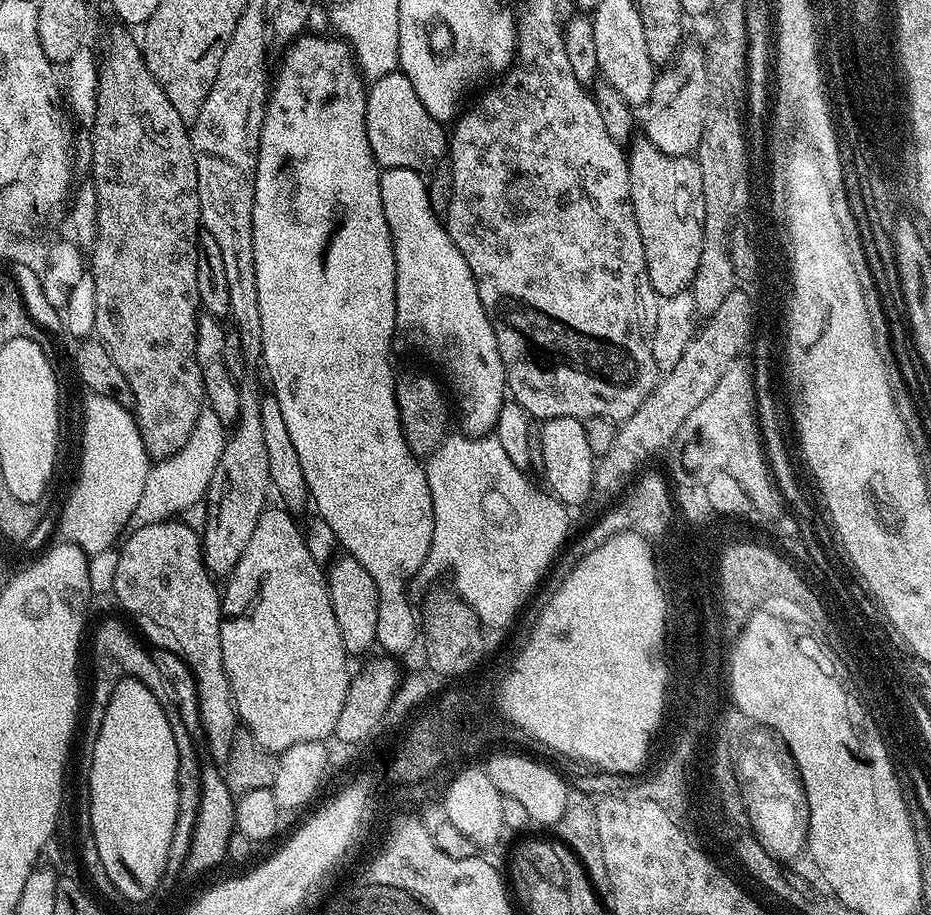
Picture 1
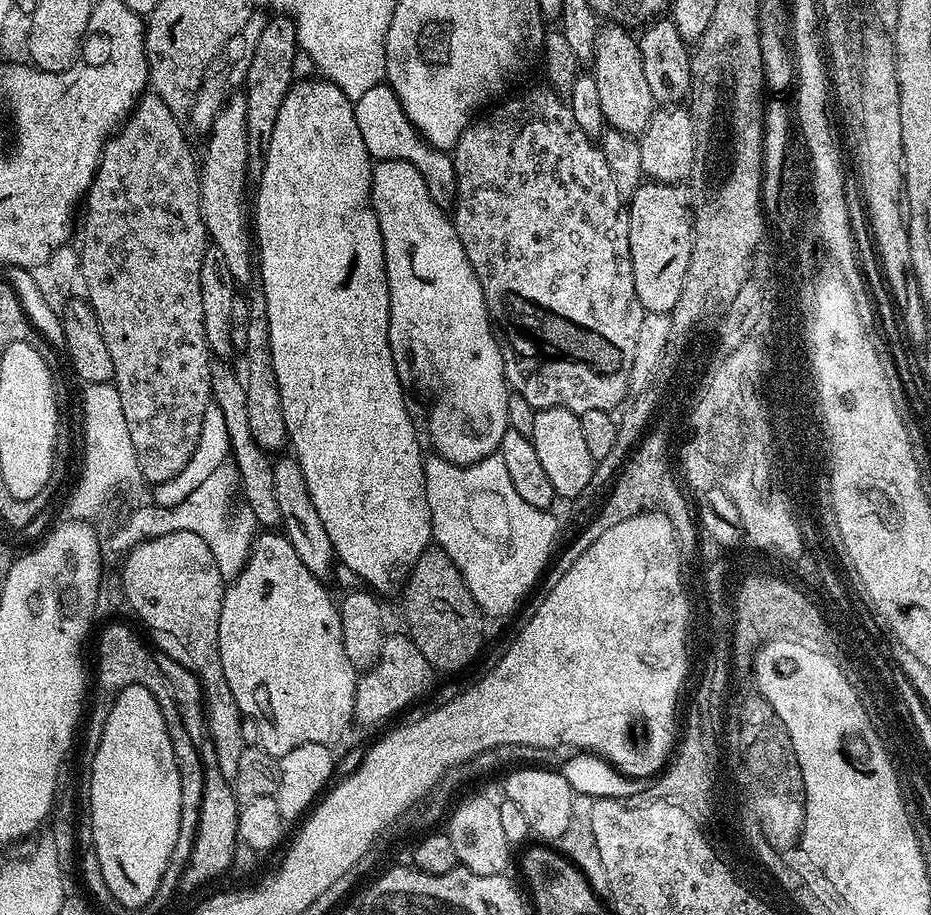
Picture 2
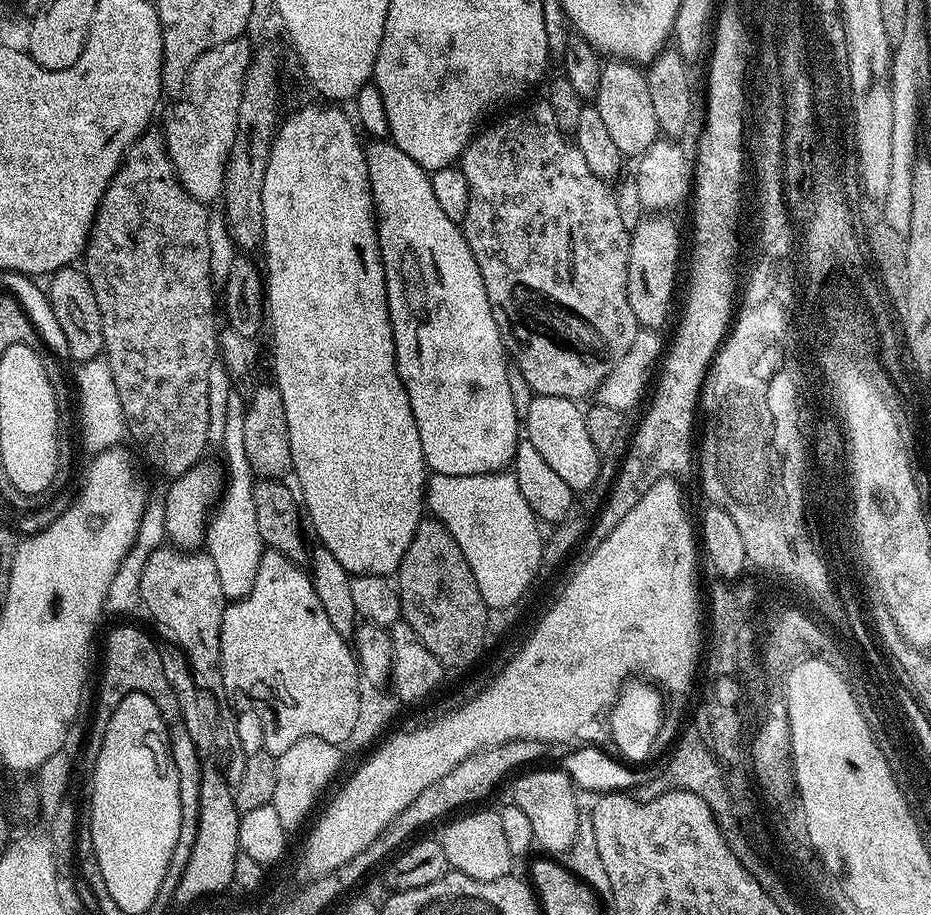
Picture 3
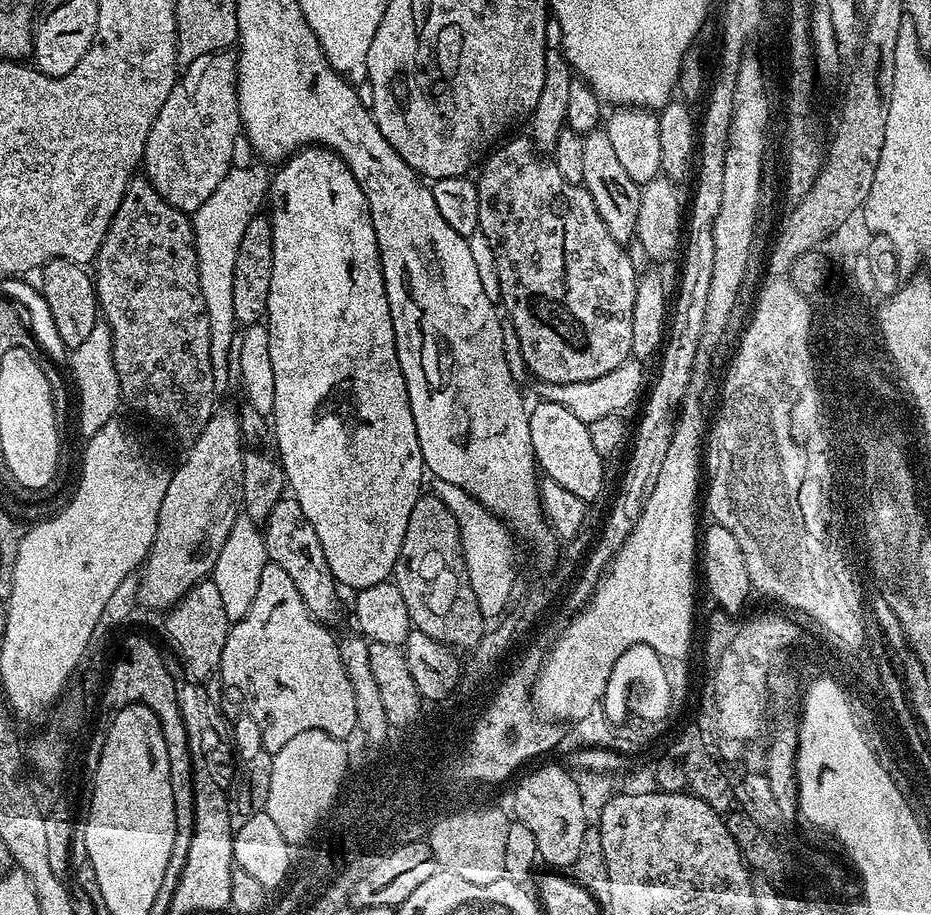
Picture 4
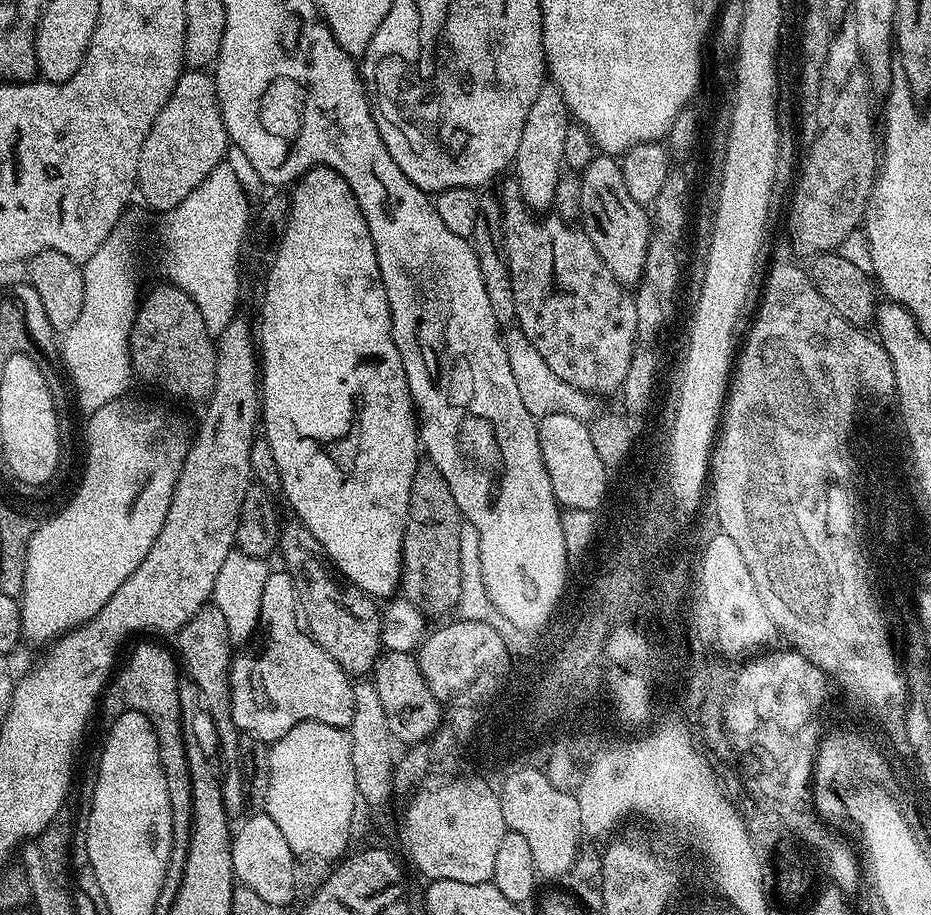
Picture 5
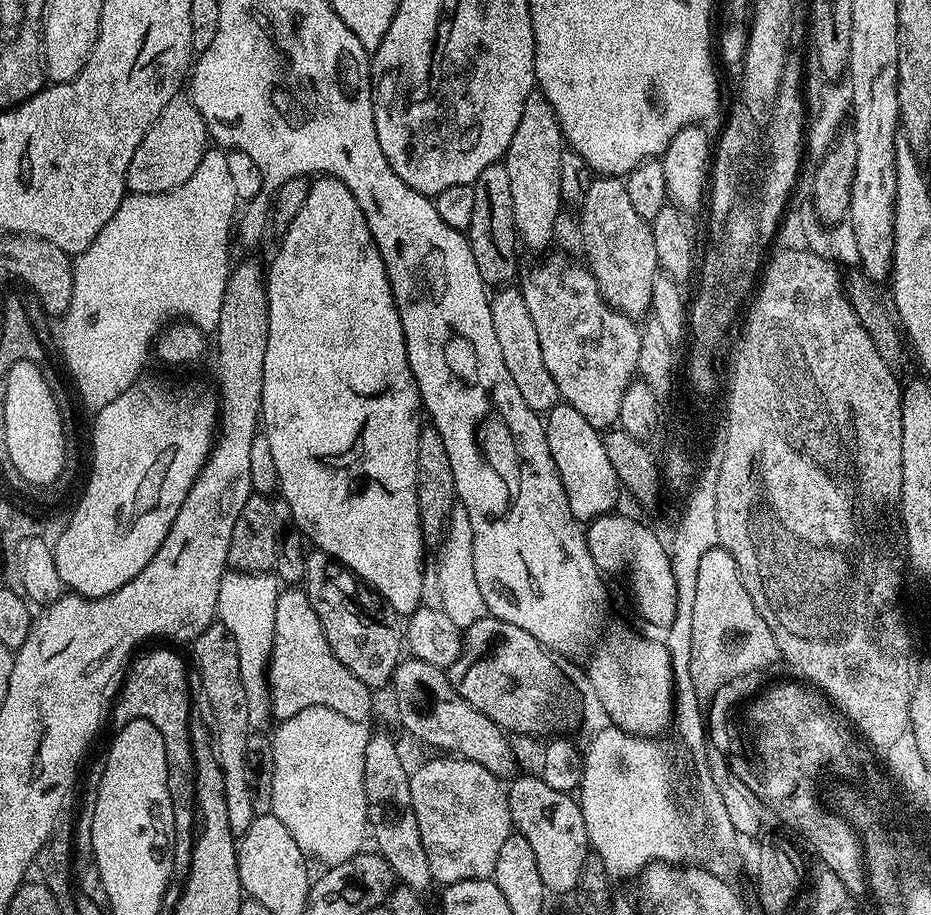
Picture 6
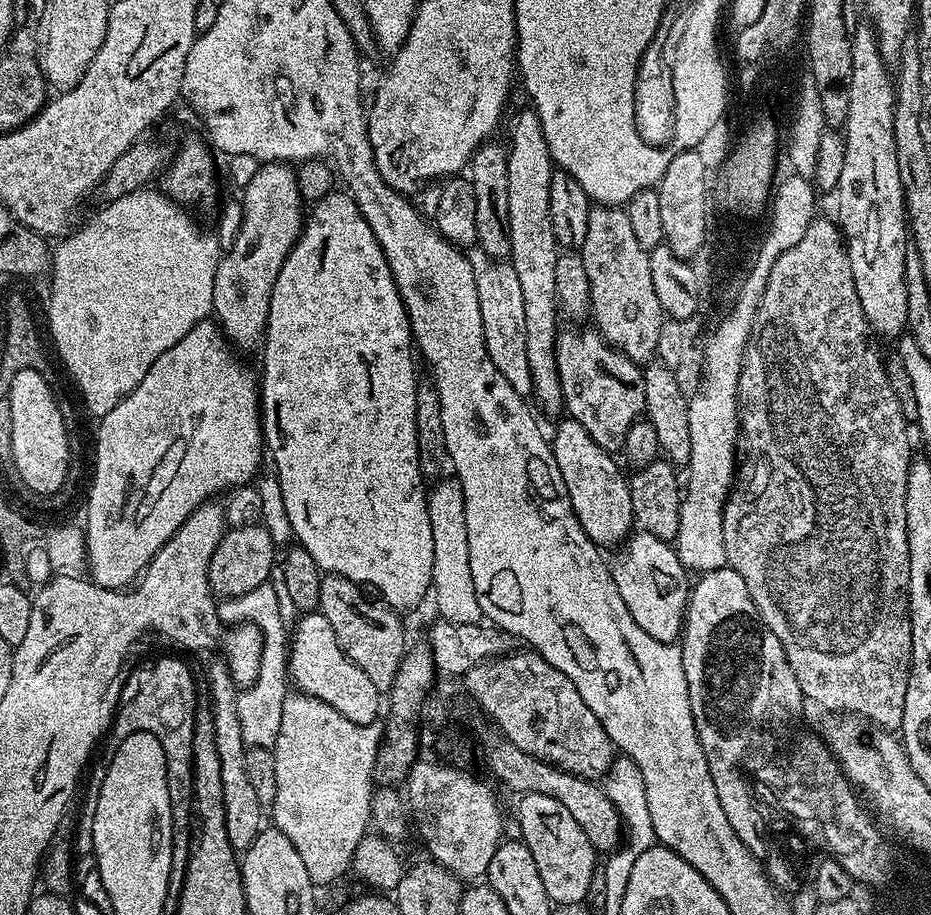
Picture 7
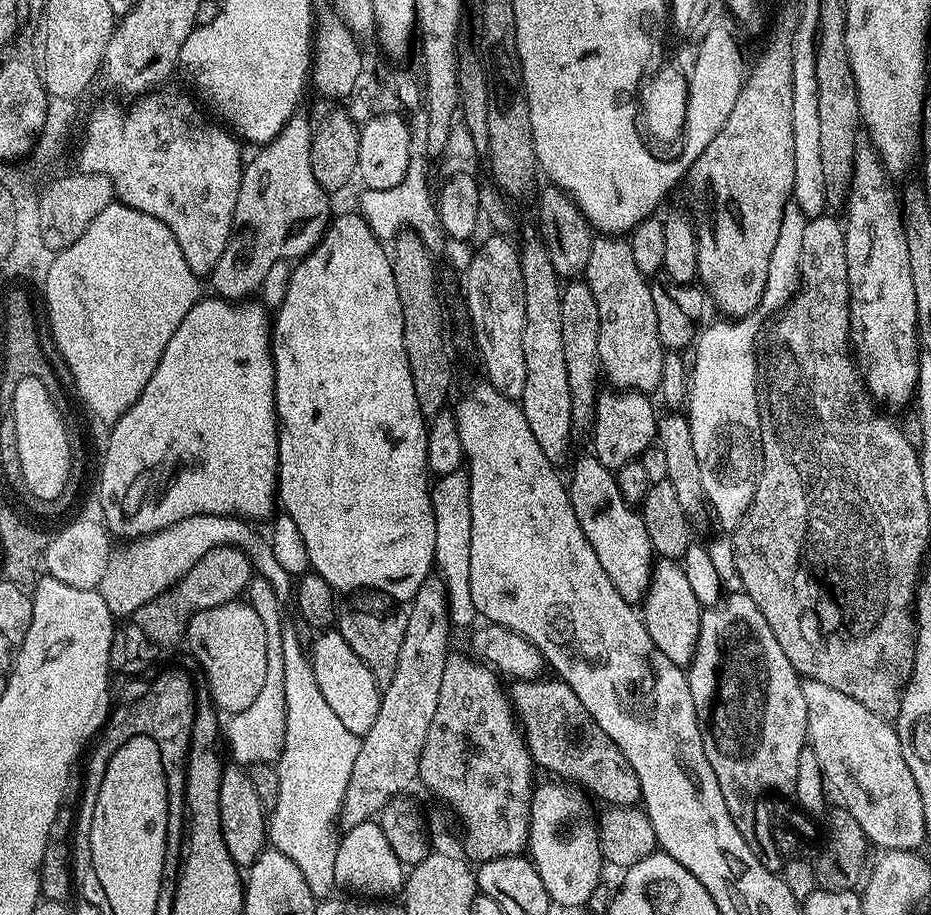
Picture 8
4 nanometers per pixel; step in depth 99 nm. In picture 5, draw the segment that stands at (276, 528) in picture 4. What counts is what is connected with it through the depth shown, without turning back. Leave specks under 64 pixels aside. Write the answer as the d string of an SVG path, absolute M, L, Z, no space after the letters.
M298 519L283 521L278 556L284 559L283 567L292 576L296 602L308 635L322 646L322 650L326 650L326 654L330 654L330 658L334 658L334 662L338 662L349 677L367 677L382 655L381 609L377 601L338 575L318 538L314 538L314 534L310 534L307 526Z

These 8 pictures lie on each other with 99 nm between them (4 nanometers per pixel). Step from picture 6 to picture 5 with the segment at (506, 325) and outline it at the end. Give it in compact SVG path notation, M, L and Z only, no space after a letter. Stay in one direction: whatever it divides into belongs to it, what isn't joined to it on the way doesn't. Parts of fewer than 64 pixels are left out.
M519 327L507 329L502 339L506 358L510 358L510 371L518 385L518 394L522 394L522 406L526 406L532 416L539 418L550 414L570 414L570 418L591 422L598 415L597 397L591 392L583 392L570 386L570 382L562 382L562 378L558 378L558 374L554 374L554 370L546 366L542 354L538 354L538 350L530 346L530 338L526 338L526 334L522 334Z

